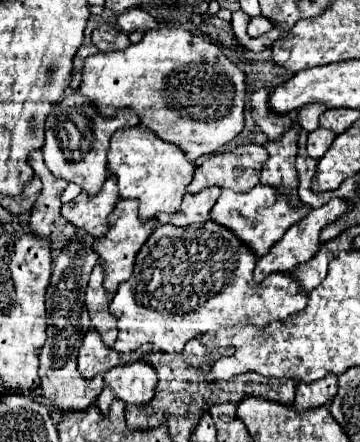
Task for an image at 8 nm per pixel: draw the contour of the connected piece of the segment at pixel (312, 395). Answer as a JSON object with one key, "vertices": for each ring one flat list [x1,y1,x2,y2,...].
{"vertices":[[326,375,324,379,320,379,312,385,300,383,296,387,294,407,296,407,296,411,308,411,312,407,328,405,336,397,336,389,338,389,338,377,334,377,334,375]]}

